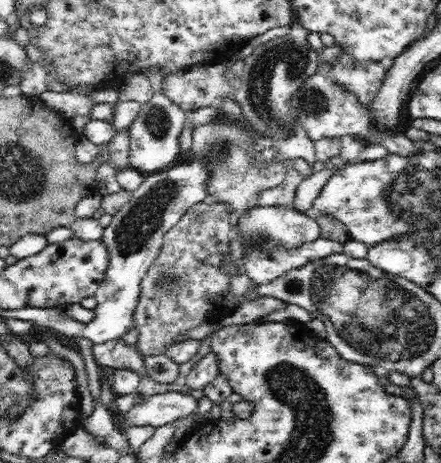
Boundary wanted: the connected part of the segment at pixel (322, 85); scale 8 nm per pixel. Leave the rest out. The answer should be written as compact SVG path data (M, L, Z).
M322 63L317 68L317 73L307 78L291 96L289 100L289 114L293 117L295 124L305 130L307 137L314 142L321 140L344 138L345 136L360 136L364 142L377 143L385 146L389 153L399 158L409 160L413 156L423 156L423 148L409 140L403 134L391 135L379 134L371 130L368 125L367 115L364 114L364 105L345 87L331 81L329 77L329 63Z

